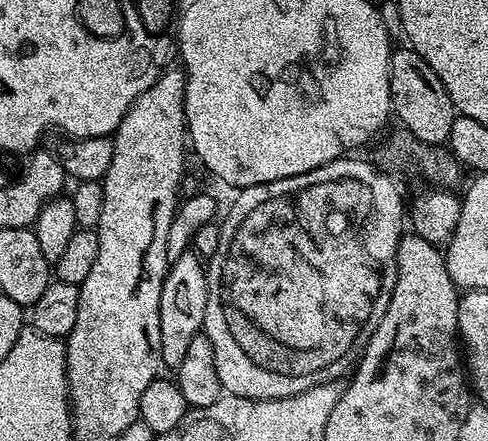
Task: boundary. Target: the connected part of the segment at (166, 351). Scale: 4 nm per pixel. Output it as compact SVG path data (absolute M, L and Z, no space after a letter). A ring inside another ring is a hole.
M192 248L185 250L179 260L169 263L163 280L163 292L159 296L159 348L161 364L165 368L176 368L183 364L183 356L191 340L202 333L207 316L207 288L209 276L206 263Z

